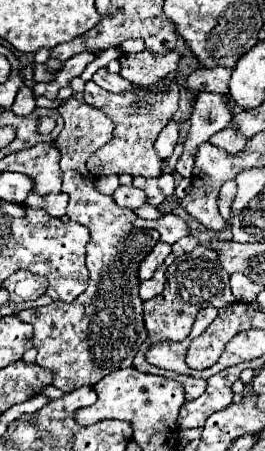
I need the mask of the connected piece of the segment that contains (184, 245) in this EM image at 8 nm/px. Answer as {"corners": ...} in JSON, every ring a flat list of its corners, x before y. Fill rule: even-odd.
{"corners":[[184,237,184,239,176,241,176,243,174,243,174,249,172,249,172,253,170,253,170,257,168,257,164,263,166,263,166,265,168,265,168,263,172,263,172,261,174,261,176,257,180,257,182,253,192,251,196,245,198,245,198,241,196,241,194,237]]}

